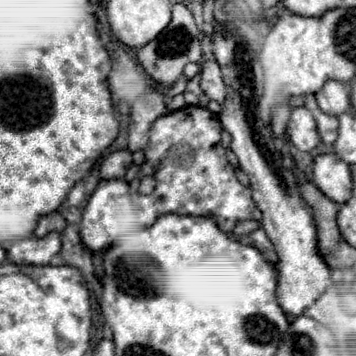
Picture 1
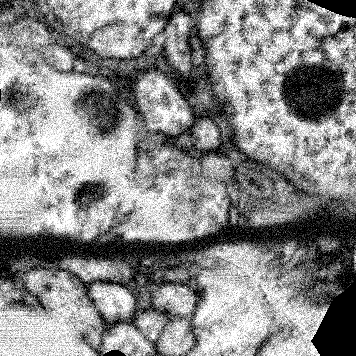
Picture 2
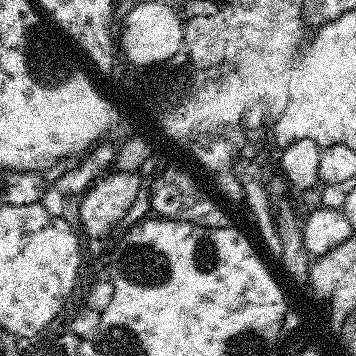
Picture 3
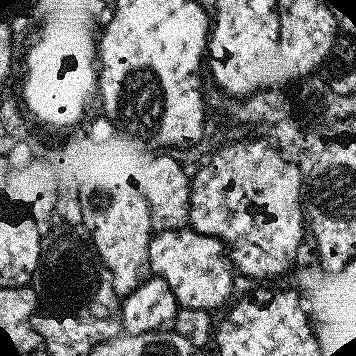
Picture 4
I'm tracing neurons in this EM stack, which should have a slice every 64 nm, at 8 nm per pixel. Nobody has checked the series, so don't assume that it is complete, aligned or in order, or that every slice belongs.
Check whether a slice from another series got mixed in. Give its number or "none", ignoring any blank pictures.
4

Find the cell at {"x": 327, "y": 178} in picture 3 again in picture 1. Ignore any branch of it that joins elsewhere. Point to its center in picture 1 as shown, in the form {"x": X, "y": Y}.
{"x": 334, "y": 99}

